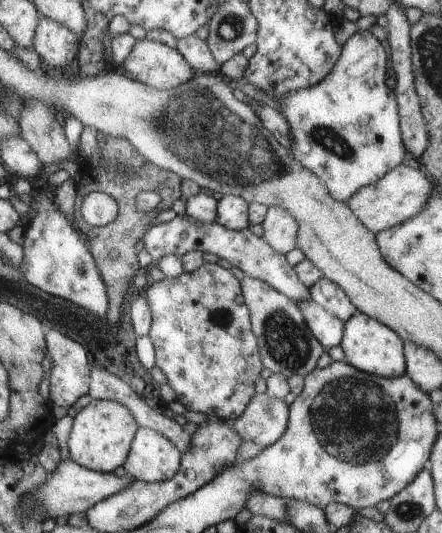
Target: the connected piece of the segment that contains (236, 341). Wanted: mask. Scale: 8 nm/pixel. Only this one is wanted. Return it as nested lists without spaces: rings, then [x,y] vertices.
[[[204,262],[198,269],[185,271],[179,277],[166,276],[161,281],[151,283],[143,293],[152,314],[149,336],[155,347],[155,366],[163,371],[175,391],[176,401],[187,410],[200,412],[209,418],[237,420],[257,394],[256,381],[264,368],[241,283],[230,270],[219,264]]]

